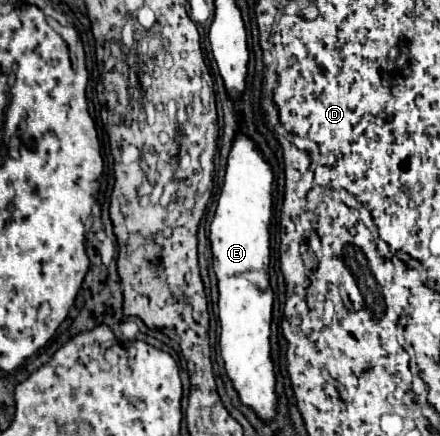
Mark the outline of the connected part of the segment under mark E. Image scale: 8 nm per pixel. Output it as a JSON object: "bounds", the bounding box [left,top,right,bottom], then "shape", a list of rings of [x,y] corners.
{"bounds":[210,134,276,420],"shape":[[[238,134],[228,154],[228,166],[224,176],[224,188],[216,206],[214,220],[210,224],[210,246],[214,254],[214,272],[218,276],[220,290],[220,354],[226,364],[226,372],[240,394],[240,400],[248,404],[260,418],[272,420],[276,414],[274,394],[274,364],[270,358],[270,322],[272,322],[272,290],[260,290],[250,282],[250,270],[270,264],[270,218],[272,218],[272,168],[258,152],[256,144],[246,136]]]}

